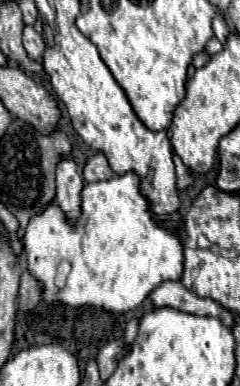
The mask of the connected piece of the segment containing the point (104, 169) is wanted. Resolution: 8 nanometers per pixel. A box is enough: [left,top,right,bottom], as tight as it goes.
[82,152,114,182]

